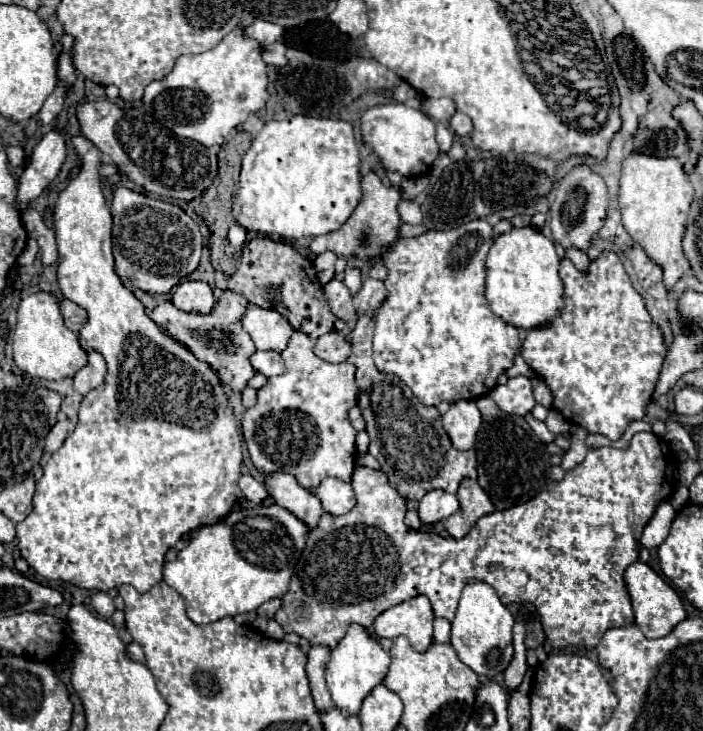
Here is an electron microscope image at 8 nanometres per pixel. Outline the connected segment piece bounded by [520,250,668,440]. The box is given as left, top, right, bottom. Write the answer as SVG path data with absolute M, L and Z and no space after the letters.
M602 250L600 256L590 262L586 272L580 272L568 258L562 258L560 278L564 280L562 314L550 326L530 330L522 342L520 354L524 362L550 386L554 394L554 408L562 412L568 422L580 424L588 432L604 434L610 440L618 440L630 422L642 420L646 414L652 386L658 382L668 350L662 330L650 318L642 296L632 288L632 282L616 252Z

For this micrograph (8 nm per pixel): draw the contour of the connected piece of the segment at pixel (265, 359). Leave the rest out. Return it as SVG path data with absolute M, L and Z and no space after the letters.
M258 350L250 356L250 362L254 366L256 372L262 372L264 376L278 376L278 374L284 374L286 372L286 366L282 362L282 356L278 352L272 352L272 350Z

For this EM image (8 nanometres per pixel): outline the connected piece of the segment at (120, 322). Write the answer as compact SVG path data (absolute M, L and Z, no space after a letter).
M84 136L72 138L72 144L82 158L82 168L80 174L70 180L66 190L60 194L58 204L54 208L54 230L56 230L56 244L58 244L58 268L56 268L56 278L58 286L64 294L64 298L72 300L74 304L82 306L88 312L88 322L82 326L78 332L80 346L82 350L98 352L104 356L108 364L108 374L104 378L104 384L88 392L80 404L80 414L78 414L78 424L76 430L72 432L70 438L62 444L60 450L56 450L50 460L44 466L44 476L36 482L34 492L34 508L26 516L24 522L16 524L16 538L18 538L18 548L22 552L22 558L34 568L40 576L48 580L64 580L80 588L94 588L94 590L116 590L122 584L134 586L138 592L150 590L156 582L162 580L162 566L164 566L164 554L188 532L206 526L206 524L216 524L220 518L226 518L226 514L232 510L234 502L242 496L238 488L238 476L242 468L242 437L239 428L236 428L236 420L232 414L232 406L228 402L228 396L224 392L224 386L220 378L212 372L212 368L200 360L194 358L194 354L184 348L180 342L172 340L160 326L156 326L148 314L144 304L122 284L120 276L114 272L114 258L112 258L112 216L106 206L106 200L102 196L100 188L100 176L98 176L98 166L102 162L100 150L86 140Z

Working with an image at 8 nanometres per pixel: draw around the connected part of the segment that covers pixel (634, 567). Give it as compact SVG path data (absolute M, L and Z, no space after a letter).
M634 562L626 568L624 574L624 582L632 600L632 610L634 610L634 620L640 626L640 630L644 632L646 638L660 638L672 632L672 628L682 622L686 618L682 600L678 598L678 594L672 590L670 584L666 584L648 564L644 562Z

